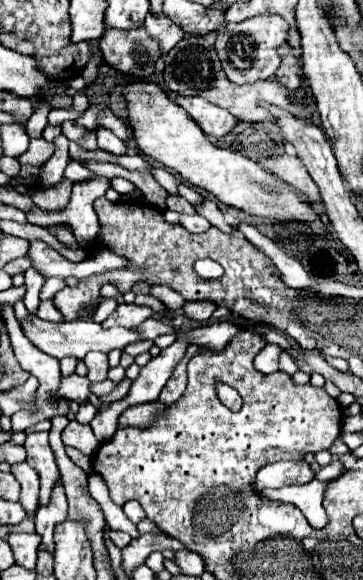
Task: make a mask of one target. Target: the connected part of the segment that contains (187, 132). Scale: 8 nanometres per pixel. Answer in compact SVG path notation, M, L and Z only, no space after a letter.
M152 81L130 83L126 85L124 95L130 111L130 127L144 155L152 157L154 161L160 161L168 169L174 169L176 173L180 173L184 181L188 181L194 187L206 189L224 205L238 207L248 215L274 217L280 221L290 219L304 221L310 223L314 233L318 235L326 233L326 227L314 205L296 195L288 183L264 171L256 161L244 157L242 153L234 153L210 143L202 129L156 83Z

